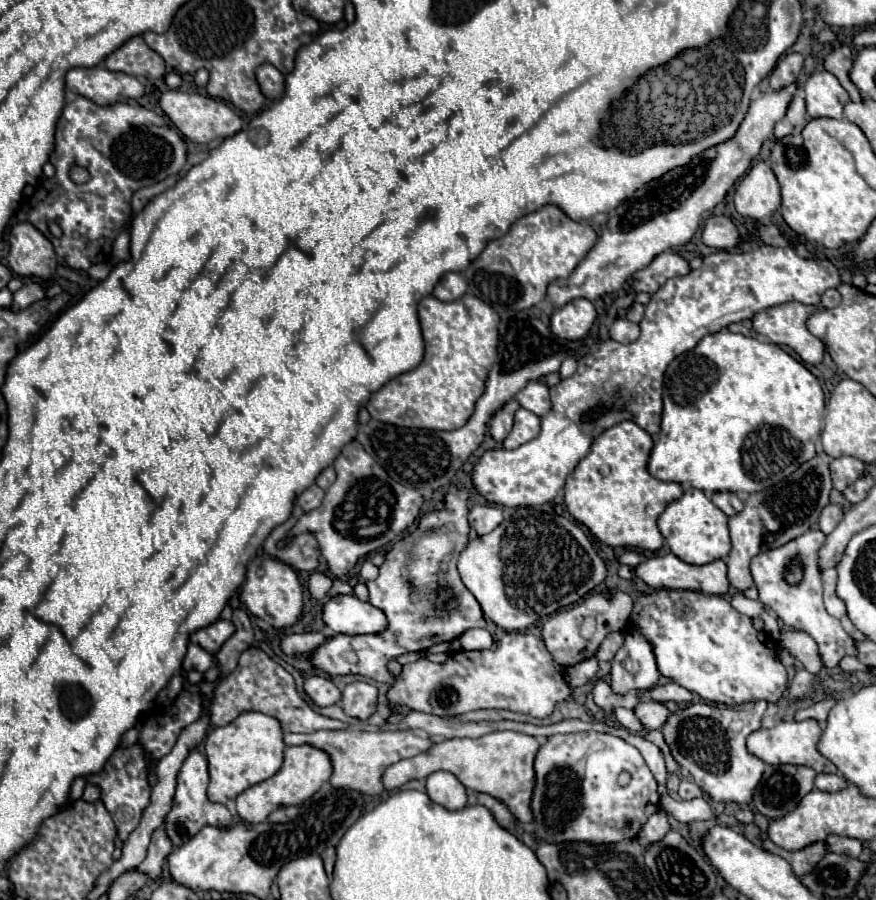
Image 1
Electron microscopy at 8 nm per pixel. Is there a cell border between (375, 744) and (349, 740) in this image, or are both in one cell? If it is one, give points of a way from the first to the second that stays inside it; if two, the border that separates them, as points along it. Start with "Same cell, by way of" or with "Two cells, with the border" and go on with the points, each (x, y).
Same cell, by way of (362, 744)

